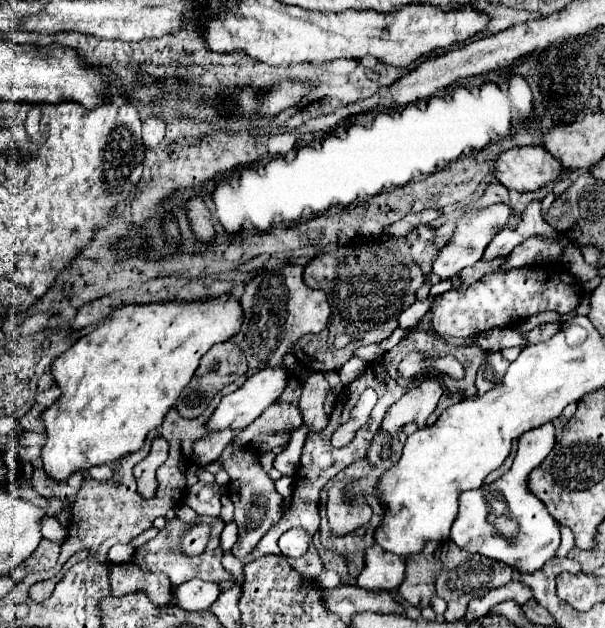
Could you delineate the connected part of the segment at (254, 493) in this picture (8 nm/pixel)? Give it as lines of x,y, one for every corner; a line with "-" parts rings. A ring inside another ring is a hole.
228,445
224,449
224,453
220,455
220,461
222,461
224,469
230,473
228,489
230,489
230,499
234,501
234,507
236,507
234,509
234,521
240,529
238,543
232,547
232,553
236,557
246,557
256,547
256,543
266,535
266,531
280,521
282,495
276,491
274,481
262,469
256,449
250,449
250,447
236,449
236,447

